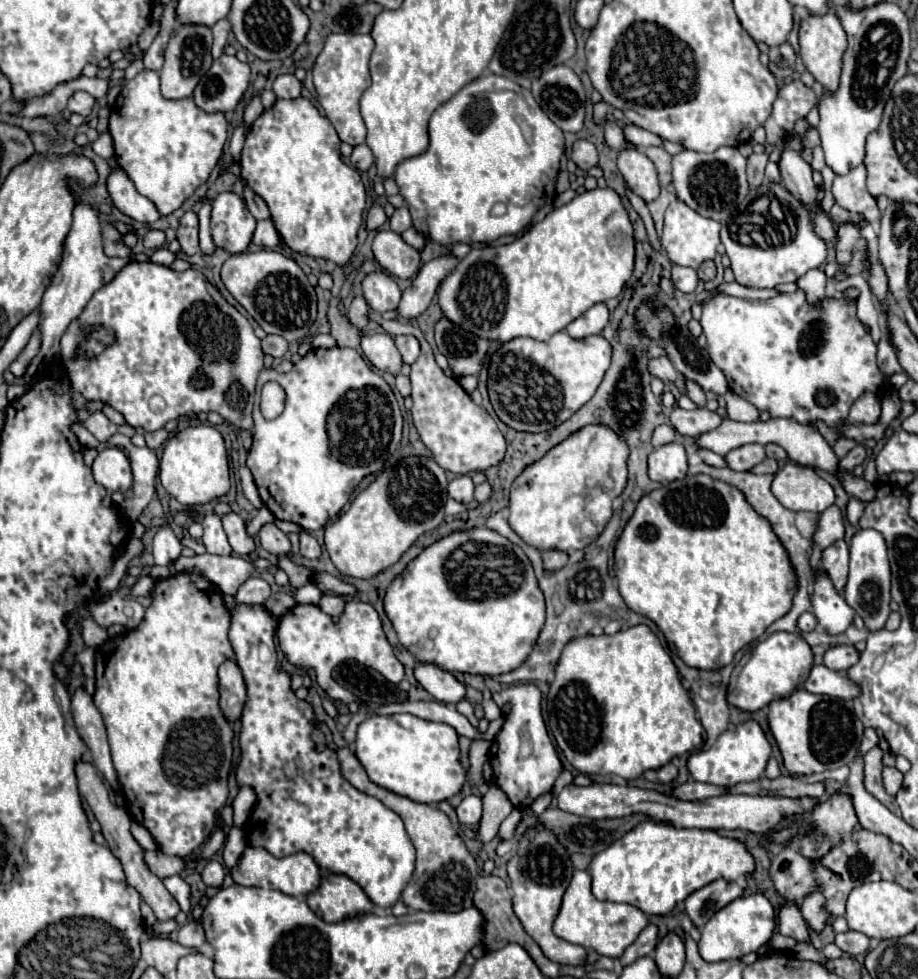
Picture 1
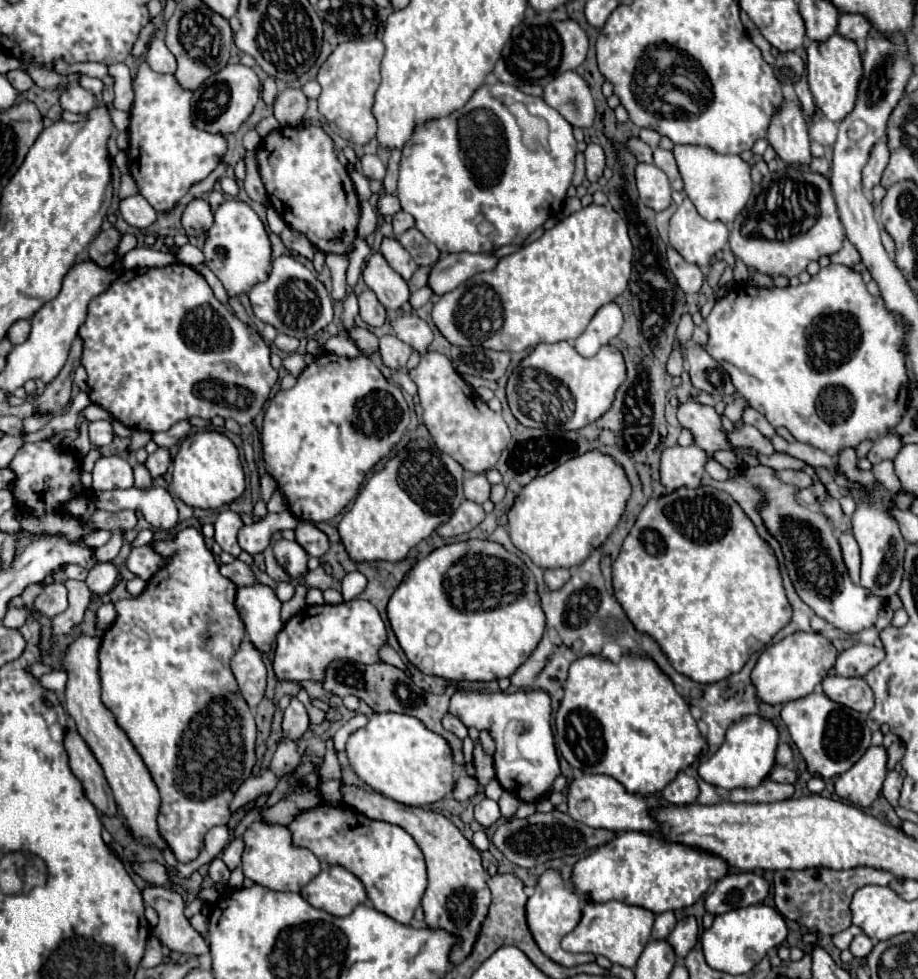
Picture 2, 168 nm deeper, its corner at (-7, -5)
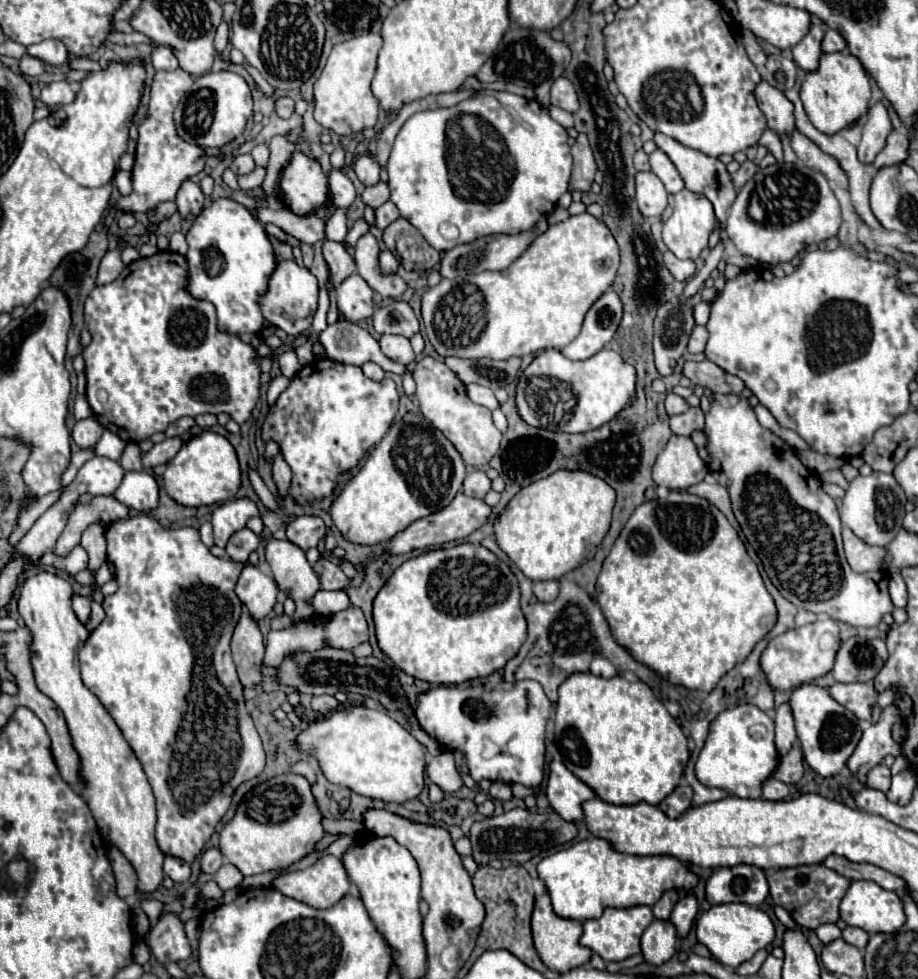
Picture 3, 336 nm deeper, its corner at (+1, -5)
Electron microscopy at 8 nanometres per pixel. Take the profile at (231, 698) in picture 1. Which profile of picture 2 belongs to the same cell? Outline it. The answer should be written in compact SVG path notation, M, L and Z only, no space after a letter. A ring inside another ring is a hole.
M244 639L238 647L238 653L232 657L232 671L238 681L240 693L254 709L262 701L266 689L266 665L262 661L262 651L258 651L248 639Z

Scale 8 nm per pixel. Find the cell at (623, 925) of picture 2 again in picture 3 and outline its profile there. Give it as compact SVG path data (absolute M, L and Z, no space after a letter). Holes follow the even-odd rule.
M606 907L602 917L598 919L586 919L582 921L582 937L580 937L580 945L592 949L594 953L598 953L604 961L624 961L632 955L640 953L640 935L644 933L644 929L654 921L652 915L652 907L628 907L628 909L614 909L614 907Z

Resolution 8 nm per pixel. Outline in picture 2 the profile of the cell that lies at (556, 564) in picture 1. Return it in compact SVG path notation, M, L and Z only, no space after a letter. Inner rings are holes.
M548 569L548 571L544 571L544 581L550 589L560 589L568 579L570 579L568 569Z

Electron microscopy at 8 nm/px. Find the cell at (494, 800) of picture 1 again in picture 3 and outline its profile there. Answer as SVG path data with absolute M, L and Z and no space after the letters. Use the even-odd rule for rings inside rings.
M492 783L492 787L490 787L490 797L492 799L500 799L502 803L506 803L506 801L510 801L512 799L512 789L510 789L510 785L506 785L506 783Z

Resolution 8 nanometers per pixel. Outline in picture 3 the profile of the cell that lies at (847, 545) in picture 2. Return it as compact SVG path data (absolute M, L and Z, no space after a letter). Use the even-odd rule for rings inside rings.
M842 529L842 541L844 541L844 553L848 559L848 565L854 573L866 573L866 571L880 571L884 567L884 553L882 549L870 549L864 541L858 541L850 529Z

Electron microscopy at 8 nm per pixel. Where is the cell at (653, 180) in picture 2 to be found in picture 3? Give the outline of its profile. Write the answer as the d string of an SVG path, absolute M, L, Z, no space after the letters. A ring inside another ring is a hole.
M650 171L636 173L636 201L644 217L660 217L666 209L666 189Z

